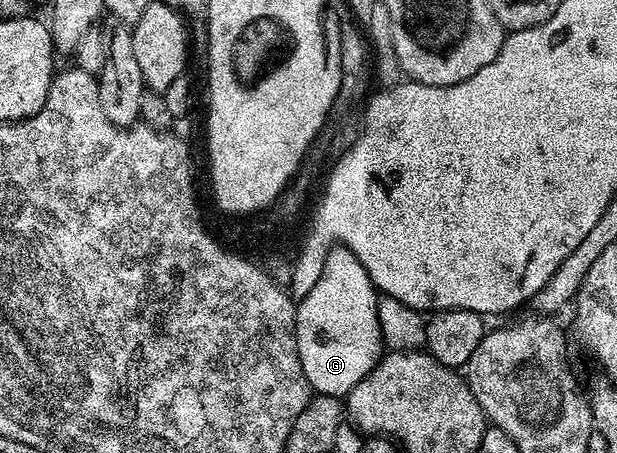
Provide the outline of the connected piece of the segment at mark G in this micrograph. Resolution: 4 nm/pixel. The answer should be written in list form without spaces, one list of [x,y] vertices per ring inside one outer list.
[[[333,244],[323,261],[322,275],[319,276],[318,282],[310,289],[304,298],[297,302],[296,319],[295,319],[295,341],[298,343],[299,362],[302,363],[302,369],[306,374],[306,379],[310,382],[312,389],[321,396],[344,397],[349,390],[357,385],[380,361],[384,353],[383,341],[381,339],[381,325],[378,323],[377,303],[379,301],[378,291],[369,277],[369,273],[362,265],[361,261],[354,255],[352,249],[344,245]]]

